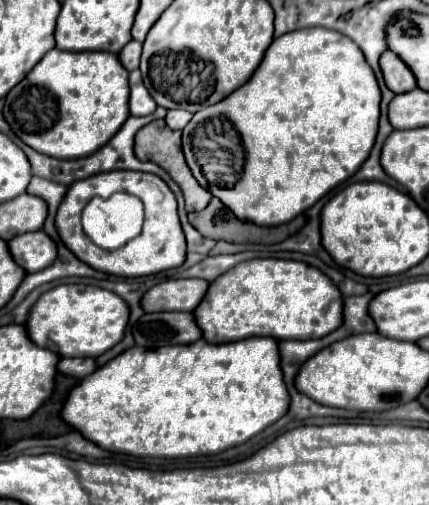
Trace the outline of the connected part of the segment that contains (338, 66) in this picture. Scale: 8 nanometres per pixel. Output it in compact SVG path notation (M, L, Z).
M314 27L276 37L250 81L220 103L198 111L188 125L198 127L212 117L226 117L234 125L240 137L244 137L242 147L246 161L240 179L232 187L226 187L220 185L220 181L206 179L206 175L196 165L192 167L196 171L194 175L214 197L218 197L228 209L232 209L238 219L262 227L288 223L296 215L310 209L332 189L348 181L368 159L378 133L380 99L382 95L378 81L370 65L366 65L364 53L342 33Z

